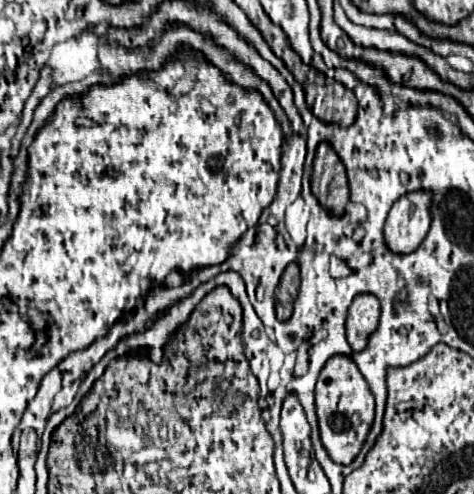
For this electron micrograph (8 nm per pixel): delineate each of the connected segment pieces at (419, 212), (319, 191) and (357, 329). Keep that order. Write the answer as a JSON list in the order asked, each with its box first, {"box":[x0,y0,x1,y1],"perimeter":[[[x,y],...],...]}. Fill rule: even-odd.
[{"box":[385,193,431,253],"perimeter":[[[407,193],[395,201],[385,221],[385,243],[393,253],[413,253],[425,239],[431,223],[431,193]]]},{"box":[311,143,349,217],"perimeter":[[[321,143],[316,151],[311,175],[311,190],[333,217],[345,215],[349,187],[345,167],[329,143]]]},{"box":[347,295,379,351],"perimeter":[[[359,295],[349,307],[347,341],[353,351],[363,351],[379,325],[379,301],[373,295]]]}]

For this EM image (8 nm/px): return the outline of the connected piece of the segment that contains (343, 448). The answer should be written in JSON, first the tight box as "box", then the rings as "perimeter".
{"box":[315,355,375,465],"perimeter":[[[335,355],[327,361],[317,379],[315,405],[317,405],[321,441],[327,455],[339,465],[351,465],[353,457],[357,457],[357,453],[361,451],[365,437],[369,435],[369,429],[373,425],[375,399],[361,371],[349,357]]]}

